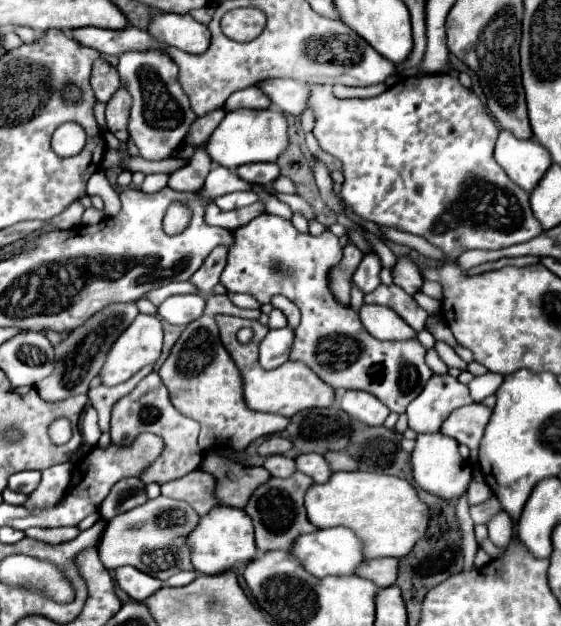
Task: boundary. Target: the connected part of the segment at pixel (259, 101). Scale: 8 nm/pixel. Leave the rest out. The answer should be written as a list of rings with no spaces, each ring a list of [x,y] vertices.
[[[250,86],[246,90],[238,90],[234,92],[226,104],[224,104],[224,110],[226,112],[232,112],[232,110],[240,110],[240,108],[270,108],[272,106],[272,100],[258,90],[258,86]]]

